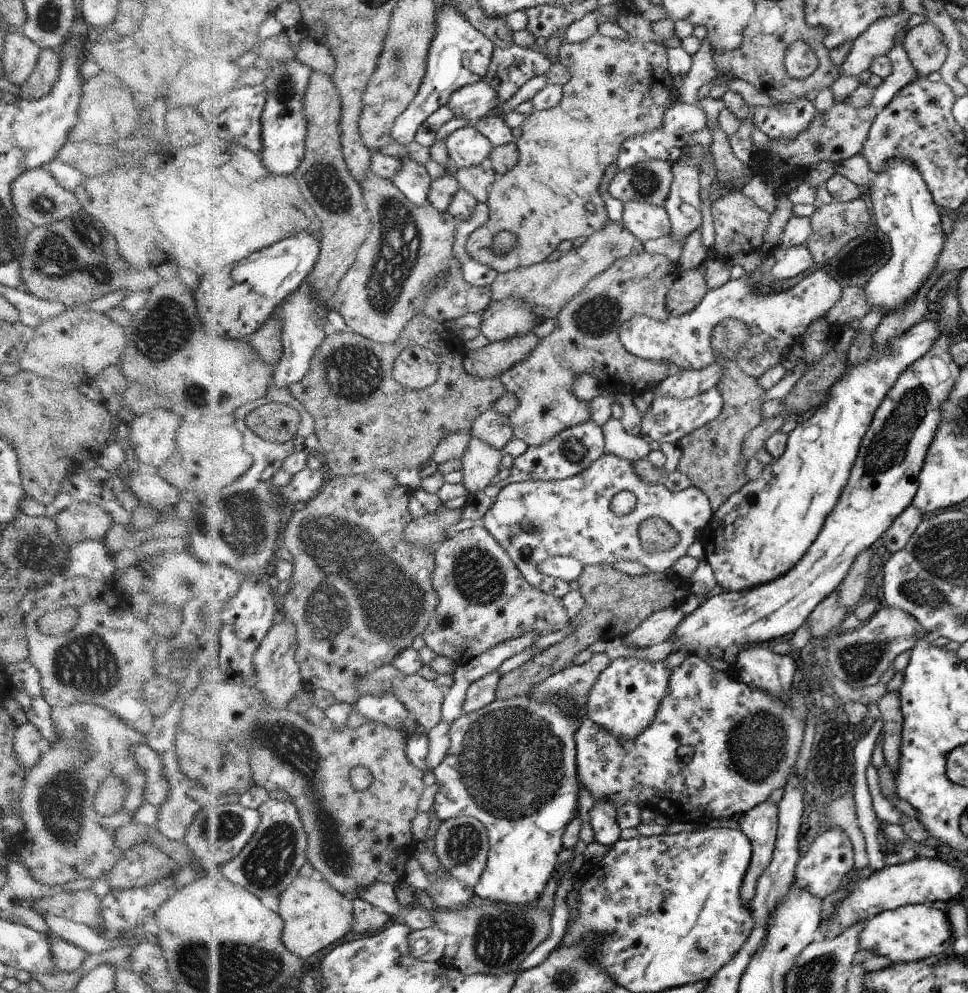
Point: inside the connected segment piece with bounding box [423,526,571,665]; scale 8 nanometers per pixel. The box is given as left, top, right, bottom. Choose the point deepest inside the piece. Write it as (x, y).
(485, 601)

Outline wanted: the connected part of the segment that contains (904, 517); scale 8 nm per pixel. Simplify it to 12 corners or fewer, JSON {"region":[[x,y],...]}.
{"region":[[914,504],[881,536],[890,554],[902,550],[924,512]]}

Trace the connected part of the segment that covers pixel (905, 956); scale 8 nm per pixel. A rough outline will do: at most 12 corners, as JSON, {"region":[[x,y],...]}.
{"region":[[931,904],[867,919],[862,950],[893,963],[940,958],[951,922]]}

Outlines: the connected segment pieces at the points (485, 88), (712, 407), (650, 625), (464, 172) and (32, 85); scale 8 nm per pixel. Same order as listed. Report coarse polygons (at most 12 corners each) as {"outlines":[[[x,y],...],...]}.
{"outlines":[[[482,79],[456,90],[448,105],[475,123],[499,103]],[[717,387],[676,400],[655,396],[640,437],[678,444],[722,410]],[[680,607],[651,614],[624,636],[626,646],[660,644],[685,617]],[[488,162],[458,168],[459,186],[478,203],[487,202],[498,180]],[[41,49],[19,97],[48,96],[58,80],[60,53]]]}

